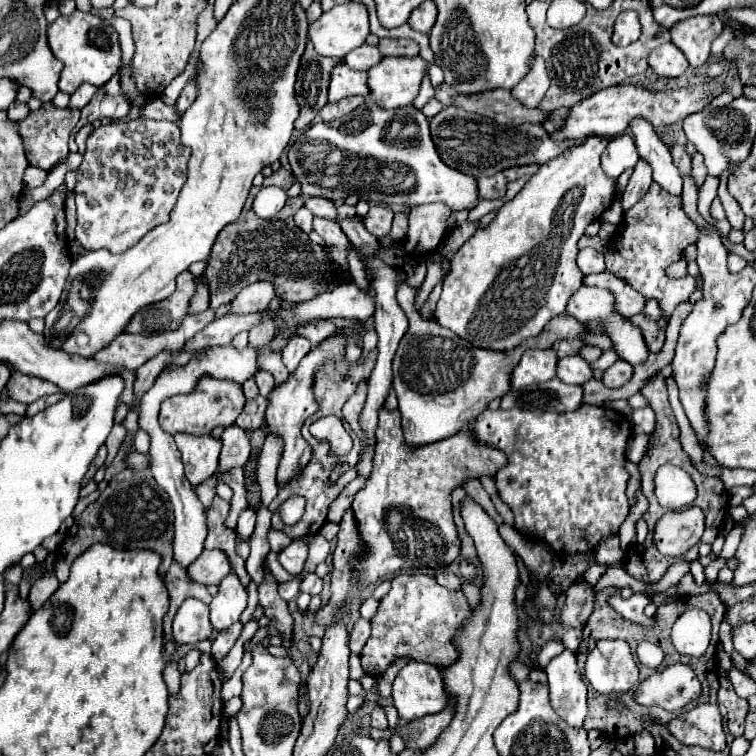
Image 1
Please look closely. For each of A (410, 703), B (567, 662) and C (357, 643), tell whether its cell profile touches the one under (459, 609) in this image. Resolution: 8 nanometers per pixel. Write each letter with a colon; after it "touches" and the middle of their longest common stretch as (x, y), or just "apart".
A: touches (427, 662)
B: apart
C: touches (368, 638)

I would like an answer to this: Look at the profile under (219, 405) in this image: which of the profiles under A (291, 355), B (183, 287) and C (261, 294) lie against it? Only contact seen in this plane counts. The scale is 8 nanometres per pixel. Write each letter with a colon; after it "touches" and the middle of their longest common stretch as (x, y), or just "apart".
A: apart
B: apart
C: apart

